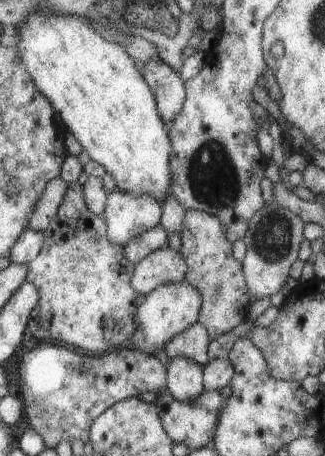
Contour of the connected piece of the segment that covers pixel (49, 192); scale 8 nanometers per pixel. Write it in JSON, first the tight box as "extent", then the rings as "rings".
{"extent":[27,177,67,231],"rings":[[[60,177],[49,181],[43,190],[43,195],[37,200],[33,215],[27,221],[27,228],[35,231],[47,229],[51,220],[57,215],[66,191],[67,183]]]}

